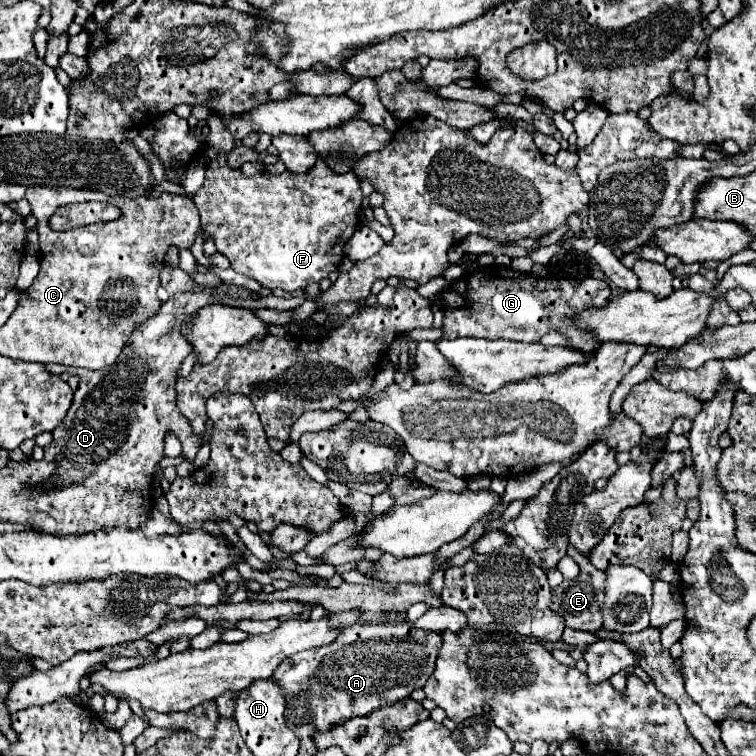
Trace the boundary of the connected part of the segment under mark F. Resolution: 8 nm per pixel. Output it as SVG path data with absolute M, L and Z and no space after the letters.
M211 114L199 126L209 128L209 146L219 148L221 156L207 164L205 184L197 190L193 202L199 208L201 228L205 236L213 238L217 250L229 258L231 268L239 274L257 280L269 290L281 288L285 292L305 288L313 282L321 282L323 278L327 278L329 272L337 270L343 258L343 244L351 238L359 224L363 200L359 176L355 172L335 174L323 160L317 160L317 164L305 174L261 172L255 176L245 176L241 170L233 170L225 162L227 152L235 148L235 141L225 130L221 118L217 114Z

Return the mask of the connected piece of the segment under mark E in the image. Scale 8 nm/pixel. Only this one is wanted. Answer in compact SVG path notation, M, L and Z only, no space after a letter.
M581 556L581 560L575 562L581 566L581 574L575 580L563 580L557 588L553 588L553 600L549 606L555 614L563 618L567 628L595 632L601 628L601 600L603 600L605 572L597 570L585 556Z

